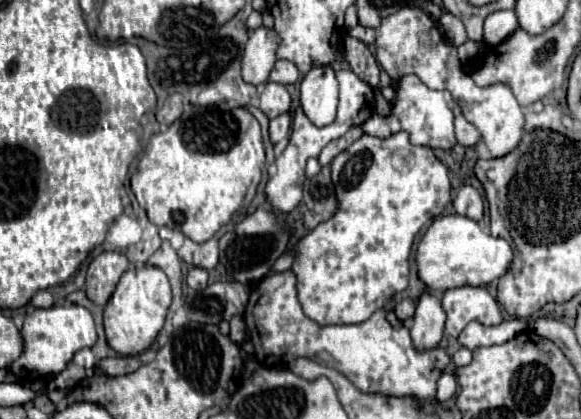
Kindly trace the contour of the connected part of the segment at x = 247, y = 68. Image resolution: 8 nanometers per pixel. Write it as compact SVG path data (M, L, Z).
M257 28L249 34L249 42L243 49L243 80L249 84L265 84L269 72L275 66L275 52L279 46L279 36L273 28Z

